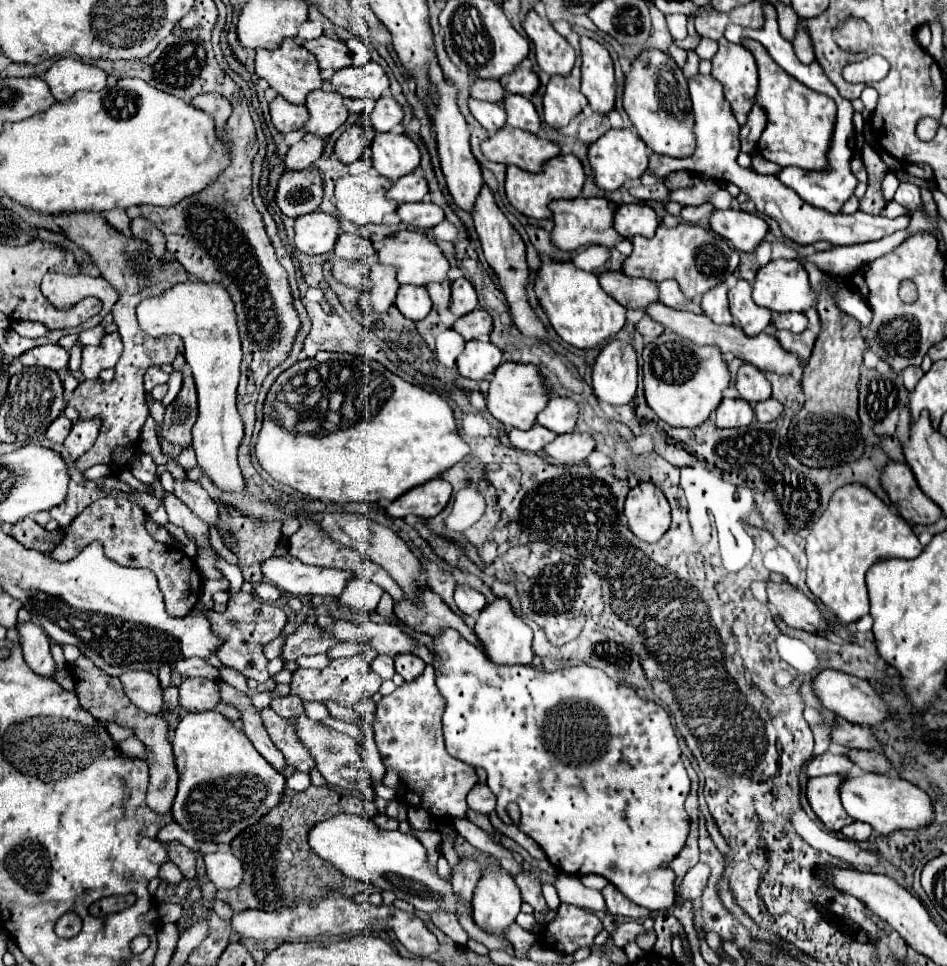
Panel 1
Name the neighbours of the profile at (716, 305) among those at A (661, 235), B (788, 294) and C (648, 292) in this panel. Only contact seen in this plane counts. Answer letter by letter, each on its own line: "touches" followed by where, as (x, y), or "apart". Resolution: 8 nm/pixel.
A: touches (709, 289)
B: apart
C: apart

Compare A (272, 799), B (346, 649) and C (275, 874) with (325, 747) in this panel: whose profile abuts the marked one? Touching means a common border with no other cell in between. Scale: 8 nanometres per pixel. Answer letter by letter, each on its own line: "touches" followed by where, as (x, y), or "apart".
A: apart
B: apart
C: touches (343, 790)

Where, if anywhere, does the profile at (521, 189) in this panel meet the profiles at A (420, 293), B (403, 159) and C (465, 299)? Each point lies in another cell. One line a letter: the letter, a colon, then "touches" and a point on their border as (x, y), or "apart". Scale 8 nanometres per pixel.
A: apart
B: apart
C: apart

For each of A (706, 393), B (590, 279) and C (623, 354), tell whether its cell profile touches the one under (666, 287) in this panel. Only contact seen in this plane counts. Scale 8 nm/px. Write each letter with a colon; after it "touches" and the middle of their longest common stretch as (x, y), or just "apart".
A: apart
B: apart
C: apart

